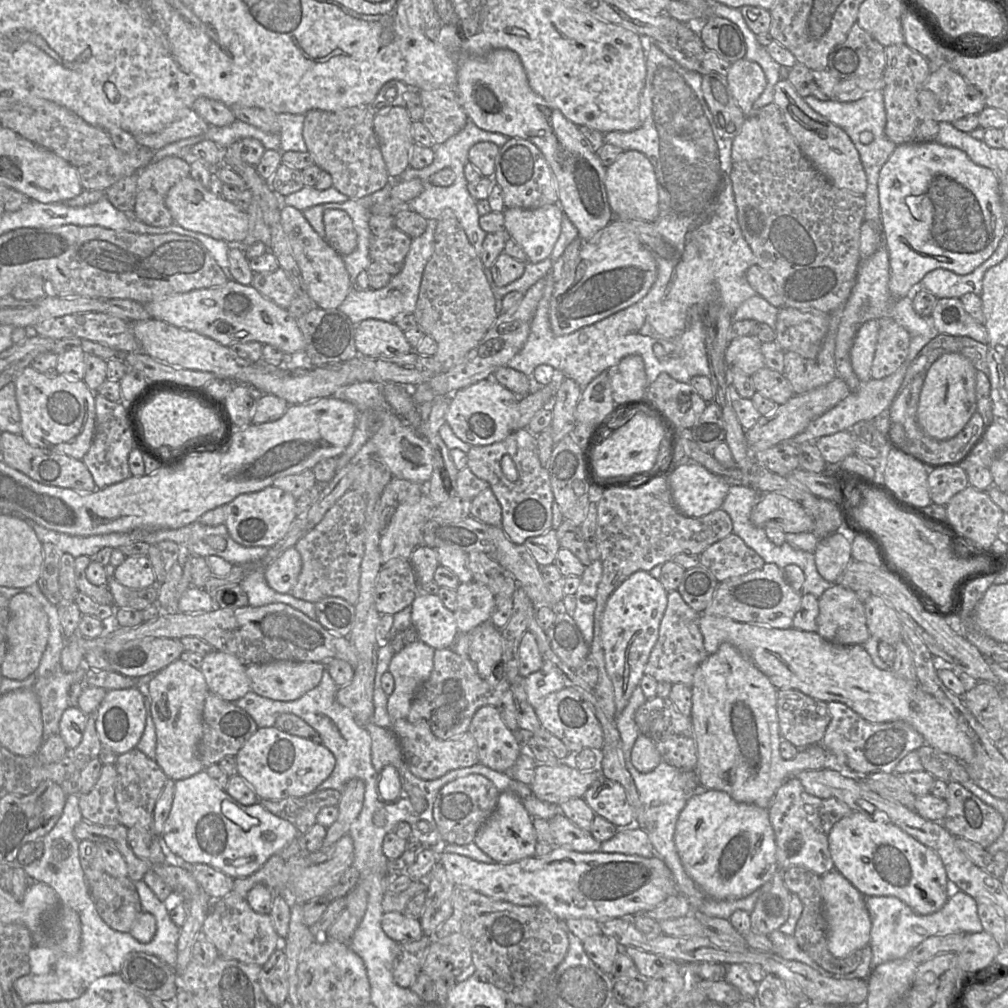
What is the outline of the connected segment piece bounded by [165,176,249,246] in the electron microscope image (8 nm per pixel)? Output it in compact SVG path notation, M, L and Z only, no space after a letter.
M190 176L177 182L166 194L165 205L173 222L186 230L202 233L229 245L240 245L248 235L249 218L231 201L213 194L207 187Z

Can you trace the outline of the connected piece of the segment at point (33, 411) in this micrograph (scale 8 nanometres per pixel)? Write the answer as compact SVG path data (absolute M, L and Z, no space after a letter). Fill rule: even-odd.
M30 365L16 375L13 383L20 413L20 435L24 440L33 447L49 449L81 460L88 451L94 434L95 392L91 391L83 380L71 380L63 375L46 376Z

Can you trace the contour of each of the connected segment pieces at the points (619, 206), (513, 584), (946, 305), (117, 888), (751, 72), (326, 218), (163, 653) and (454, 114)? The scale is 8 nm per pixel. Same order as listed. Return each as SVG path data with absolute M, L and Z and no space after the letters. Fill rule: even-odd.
M626 151L606 168L605 189L614 219L642 220L653 223L659 215L659 192L655 170L649 159L638 151Z
M470 552L467 558L473 581L487 586L494 596L512 597L519 585L510 572L483 552Z
M939 298L931 318L939 334L967 336L986 345L989 342L985 326L965 310L960 298Z
M103 872L94 884L90 884L89 892L100 917L115 931L129 933L135 919L143 912L135 882L127 876L113 877Z
M746 59L731 64L726 76L730 91L746 117L753 116L752 107L766 88L766 76L759 64Z
M328 209L323 214L325 241L340 255L350 254L356 247L357 235L352 220L342 210Z
M148 638L129 641L119 650L106 652L111 671L139 678L161 671L170 663L179 660L184 651L180 639Z
M424 88L418 90L423 106L421 122L438 146L460 132L468 117L459 104L455 88Z

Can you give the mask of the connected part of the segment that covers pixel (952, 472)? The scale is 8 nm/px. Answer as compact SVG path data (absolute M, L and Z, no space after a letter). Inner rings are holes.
M949 466L936 468L929 471L928 489L932 504L943 505L969 486L965 468Z

